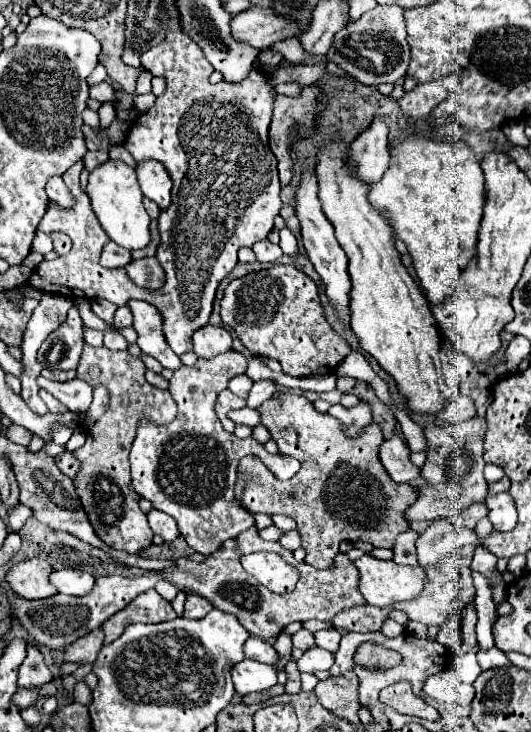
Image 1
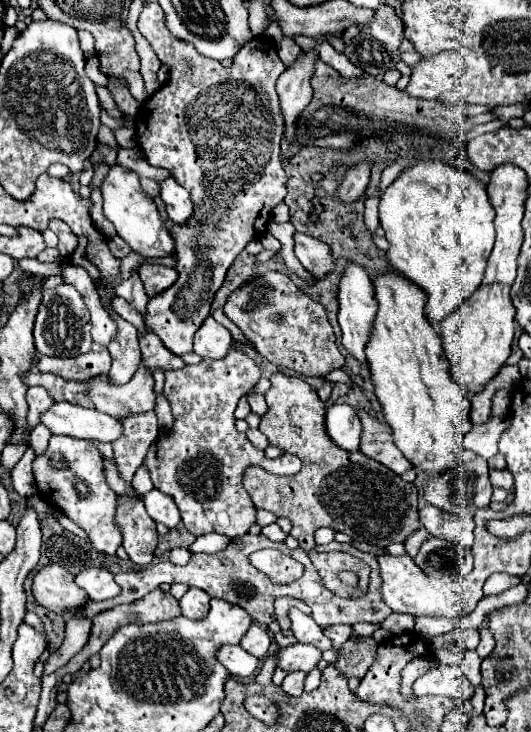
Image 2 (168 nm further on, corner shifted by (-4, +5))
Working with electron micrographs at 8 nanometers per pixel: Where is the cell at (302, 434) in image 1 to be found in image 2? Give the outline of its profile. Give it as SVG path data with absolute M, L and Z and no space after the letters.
M272 374L270 382L272 386L264 396L268 412L262 416L260 430L268 436L272 446L296 454L302 460L302 470L296 476L274 476L260 466L248 466L244 470L244 490L258 510L288 518L292 522L290 536L294 536L308 554L314 552L314 532L322 526L378 548L404 542L420 528L414 484L404 482L390 468L364 456L360 450L344 452L344 448L332 444L332 438L324 430L326 406L308 382L284 374Z

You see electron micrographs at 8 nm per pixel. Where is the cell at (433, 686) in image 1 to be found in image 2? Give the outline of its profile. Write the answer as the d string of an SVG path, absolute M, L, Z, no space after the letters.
M438 664L428 674L420 676L412 688L416 696L442 694L458 700L470 700L474 696L472 682L458 668L446 664Z

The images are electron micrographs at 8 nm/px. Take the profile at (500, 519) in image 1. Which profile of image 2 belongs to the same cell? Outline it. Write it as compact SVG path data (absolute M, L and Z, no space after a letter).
M490 470L490 482L496 488L504 488L508 492L506 504L512 504L512 500L514 500L514 480L512 480L510 472L508 470Z

